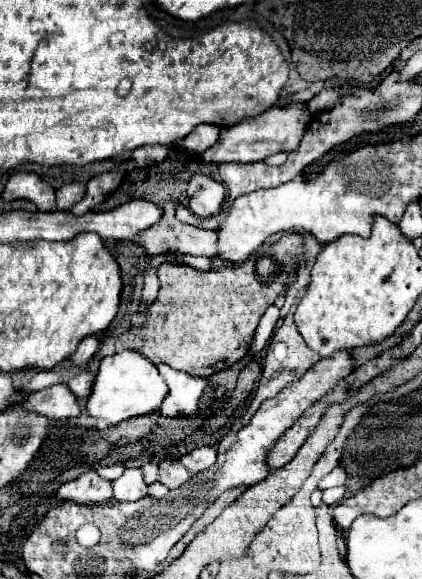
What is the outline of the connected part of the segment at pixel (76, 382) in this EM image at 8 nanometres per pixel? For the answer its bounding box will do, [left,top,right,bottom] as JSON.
[69,371,95,397]

